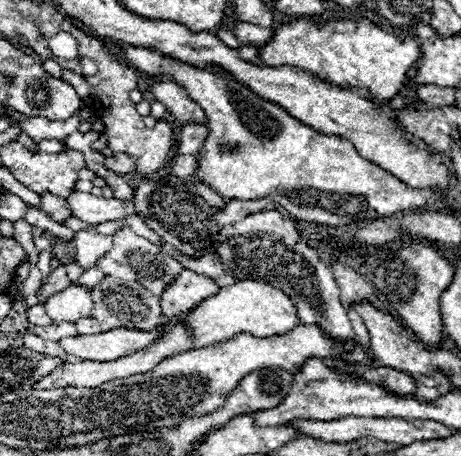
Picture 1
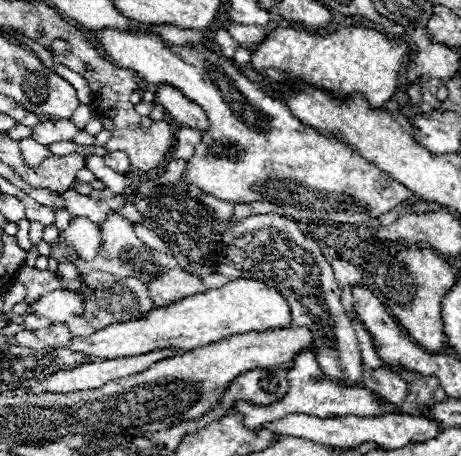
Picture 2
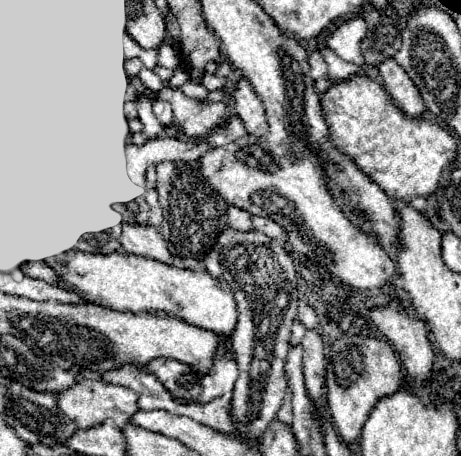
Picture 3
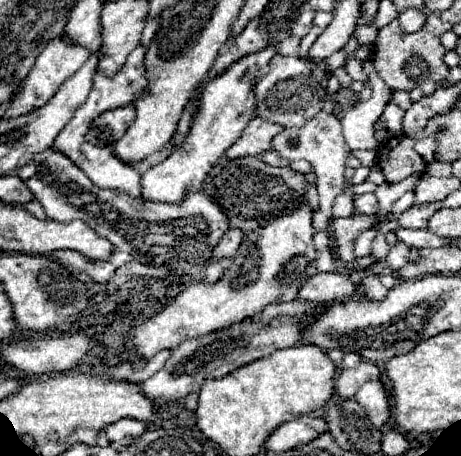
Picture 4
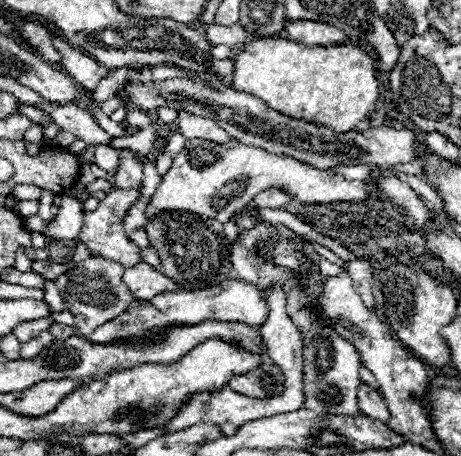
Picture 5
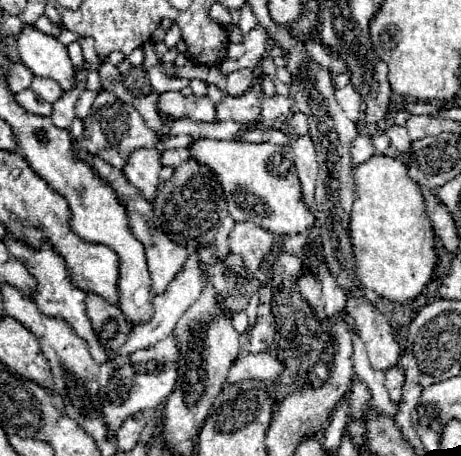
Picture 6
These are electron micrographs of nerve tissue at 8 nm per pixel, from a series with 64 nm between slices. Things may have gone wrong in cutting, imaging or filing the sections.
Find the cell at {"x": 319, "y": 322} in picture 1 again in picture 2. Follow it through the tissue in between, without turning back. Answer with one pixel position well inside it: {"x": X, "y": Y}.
{"x": 265, "y": 247}

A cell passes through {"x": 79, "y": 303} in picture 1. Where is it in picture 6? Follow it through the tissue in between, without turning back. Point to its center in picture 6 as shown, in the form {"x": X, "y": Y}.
{"x": 44, "y": 56}

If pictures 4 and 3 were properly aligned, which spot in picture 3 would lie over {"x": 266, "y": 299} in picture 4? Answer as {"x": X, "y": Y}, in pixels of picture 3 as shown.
{"x": 285, "y": 170}

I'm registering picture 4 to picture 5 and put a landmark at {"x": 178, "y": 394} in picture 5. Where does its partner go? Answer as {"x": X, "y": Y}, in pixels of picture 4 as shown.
{"x": 164, "y": 67}

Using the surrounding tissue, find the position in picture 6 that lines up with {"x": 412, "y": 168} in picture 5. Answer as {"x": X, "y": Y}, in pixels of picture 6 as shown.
{"x": 365, "y": 364}

